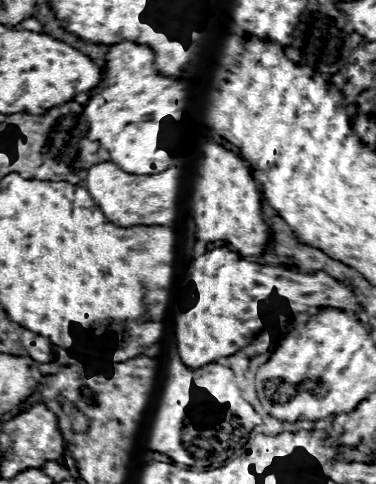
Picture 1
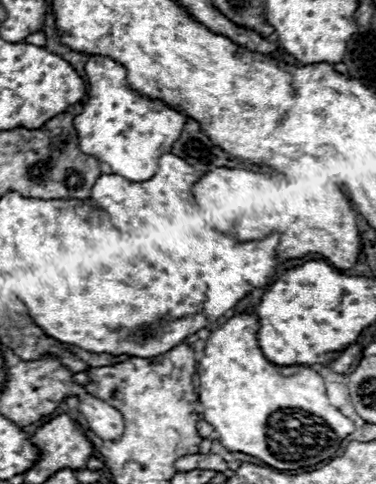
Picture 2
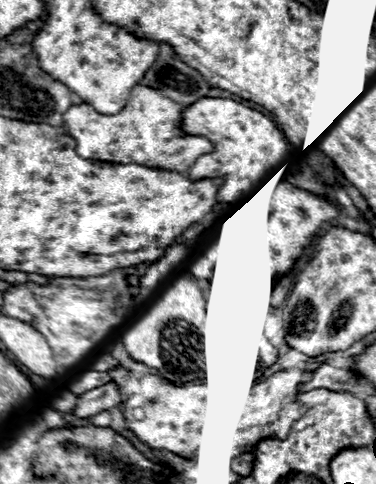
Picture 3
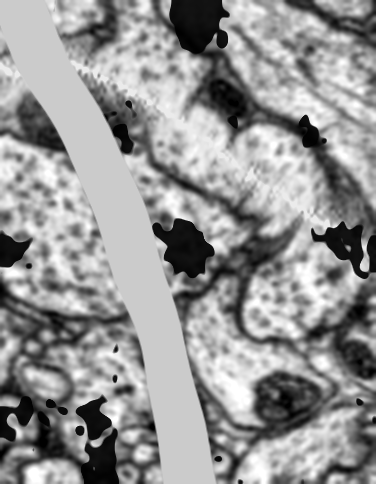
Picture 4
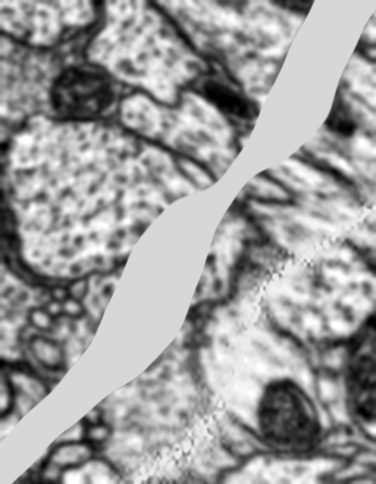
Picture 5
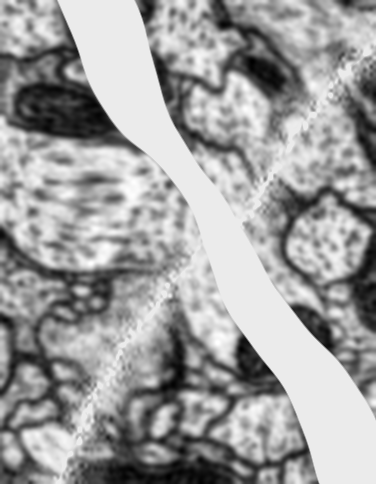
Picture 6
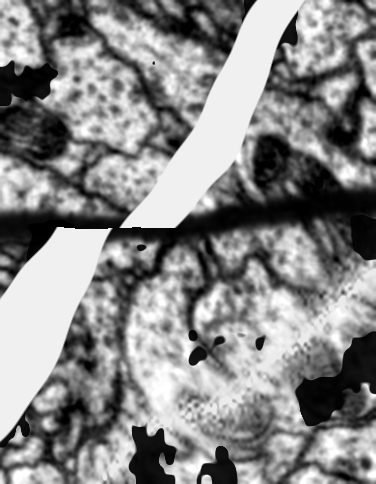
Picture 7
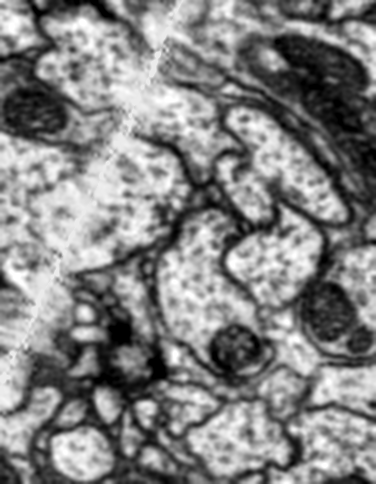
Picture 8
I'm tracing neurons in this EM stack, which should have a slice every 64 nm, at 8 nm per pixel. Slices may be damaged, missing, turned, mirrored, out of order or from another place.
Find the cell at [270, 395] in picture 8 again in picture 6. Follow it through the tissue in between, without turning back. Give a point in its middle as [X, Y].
[371, 363]

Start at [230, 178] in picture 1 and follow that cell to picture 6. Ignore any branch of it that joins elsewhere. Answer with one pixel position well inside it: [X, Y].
[329, 158]

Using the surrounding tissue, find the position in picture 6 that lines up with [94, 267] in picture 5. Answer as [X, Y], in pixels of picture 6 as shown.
[121, 267]

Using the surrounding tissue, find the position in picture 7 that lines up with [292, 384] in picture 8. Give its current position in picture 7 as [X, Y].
[283, 446]

